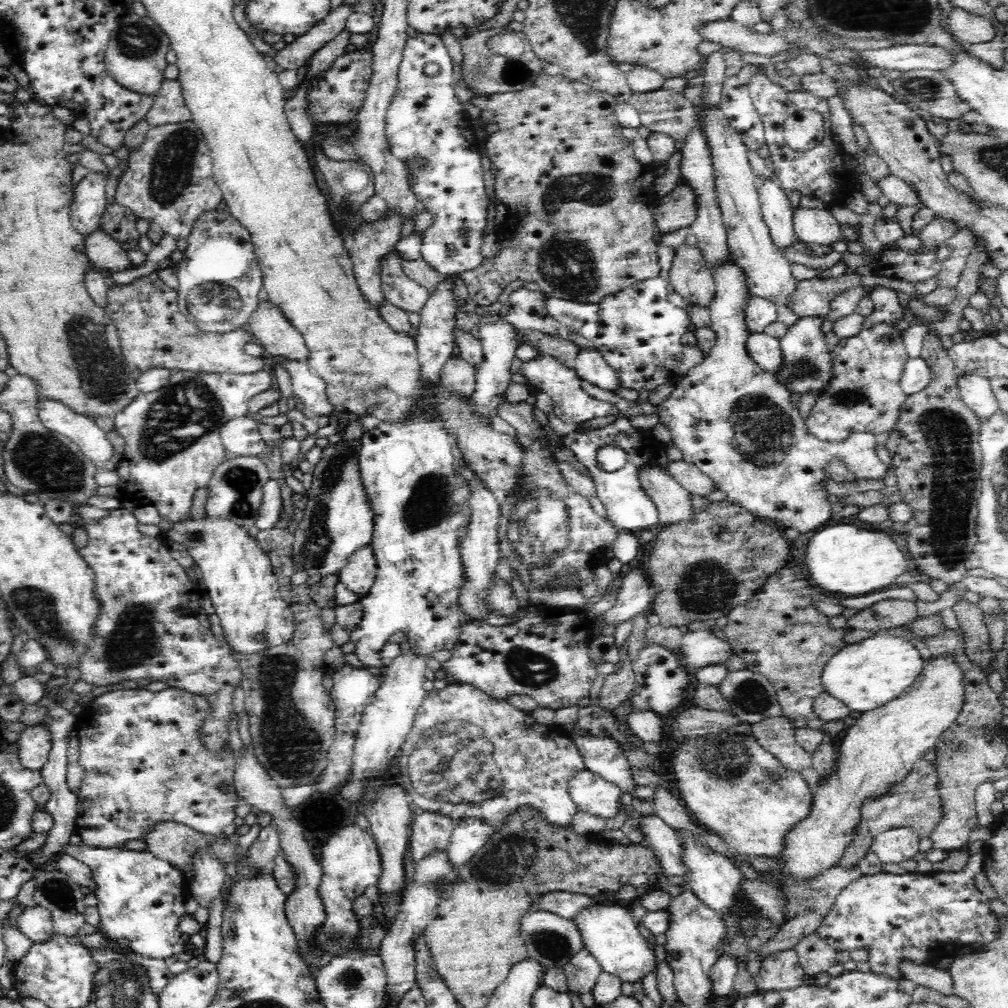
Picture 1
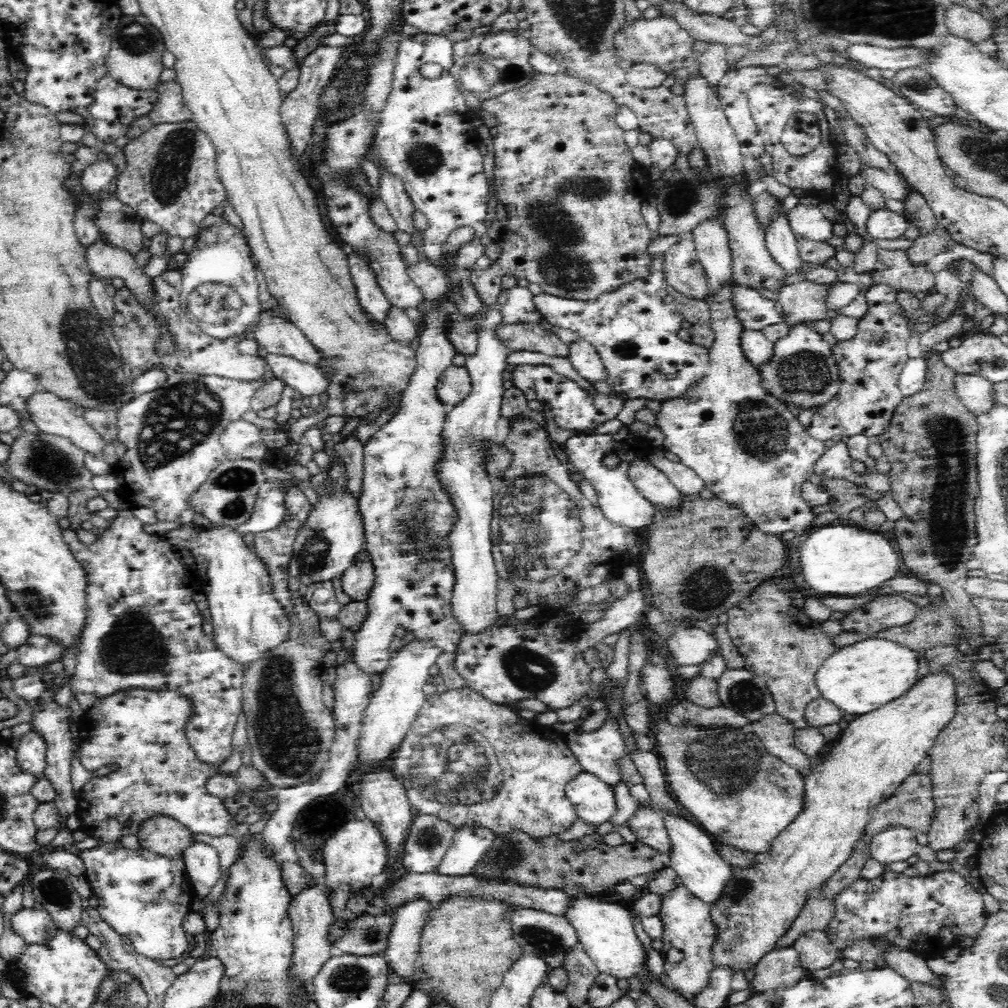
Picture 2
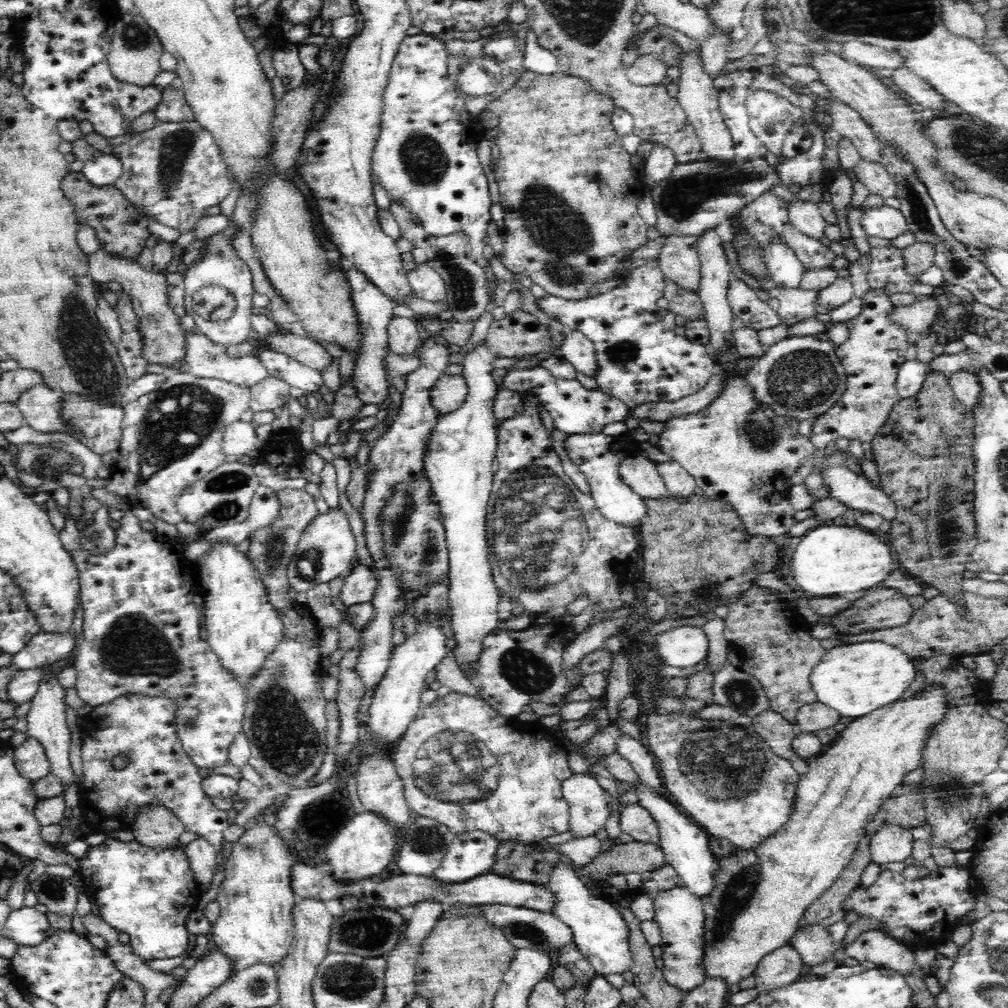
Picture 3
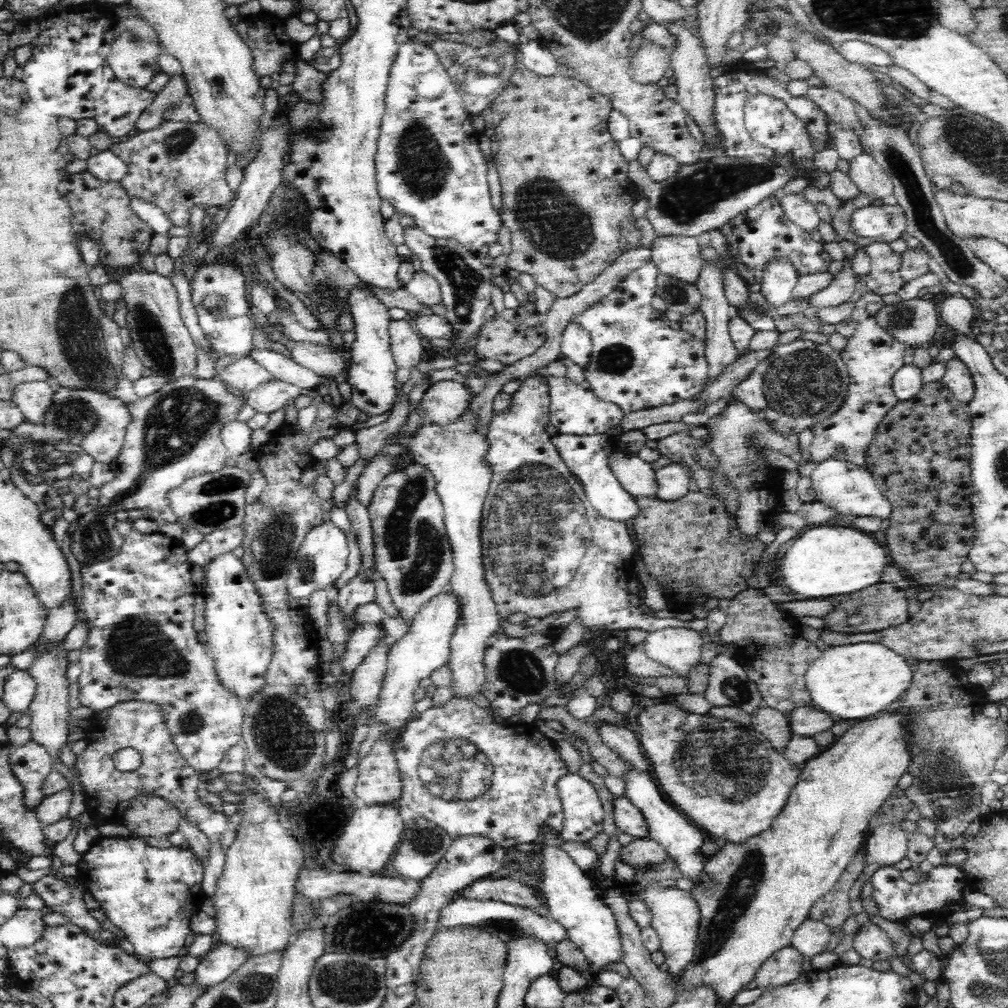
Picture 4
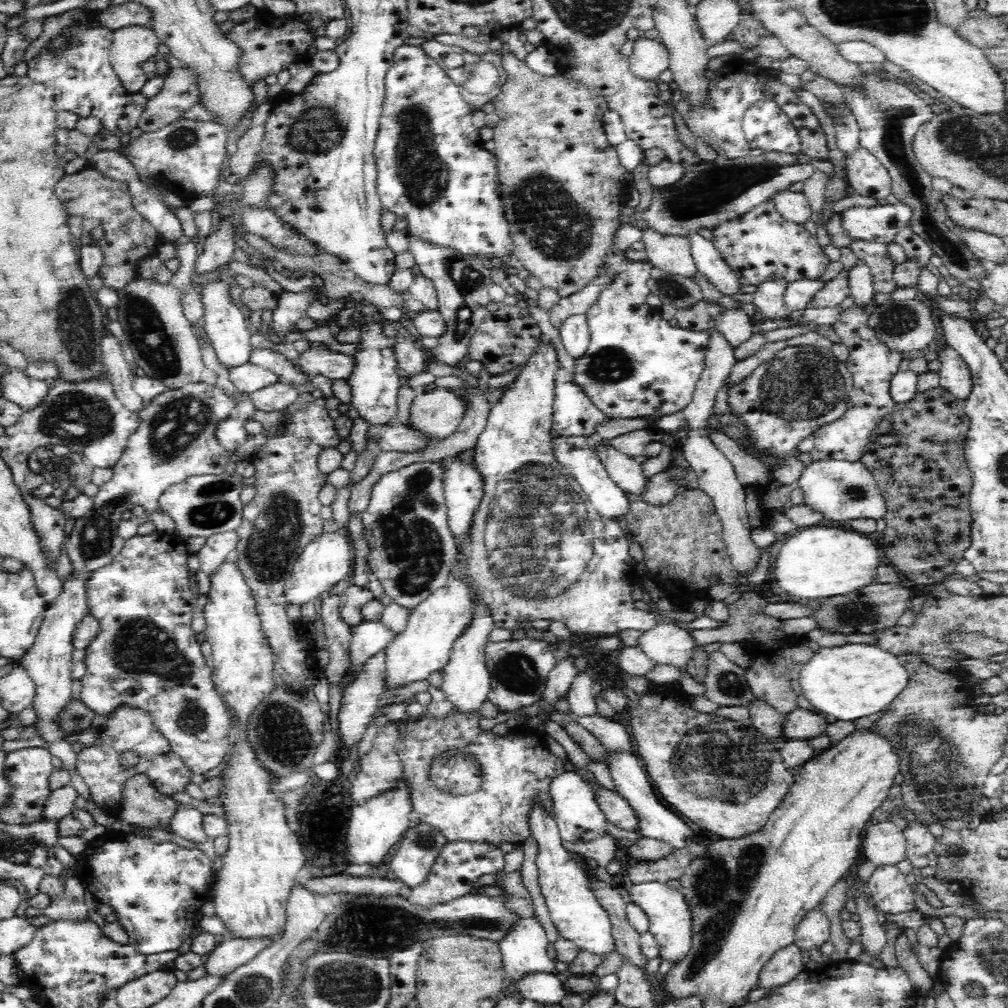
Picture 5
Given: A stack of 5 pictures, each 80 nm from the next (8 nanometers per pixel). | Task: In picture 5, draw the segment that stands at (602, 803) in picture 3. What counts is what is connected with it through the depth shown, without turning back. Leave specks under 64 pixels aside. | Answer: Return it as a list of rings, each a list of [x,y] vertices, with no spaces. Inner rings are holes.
[[[574,768],[568,769],[562,774],[555,775],[548,787],[548,796],[551,800],[551,808],[554,808],[554,820],[557,822],[562,840],[566,842],[590,842],[607,834],[605,830],[606,815],[598,806],[598,801],[591,792],[590,784],[583,780]]]

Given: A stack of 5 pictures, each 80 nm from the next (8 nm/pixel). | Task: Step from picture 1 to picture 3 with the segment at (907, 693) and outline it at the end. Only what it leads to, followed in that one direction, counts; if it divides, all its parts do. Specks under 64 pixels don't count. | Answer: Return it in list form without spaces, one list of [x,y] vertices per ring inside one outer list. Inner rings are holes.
[[[924,686],[915,696],[898,699],[885,708],[853,719],[820,755],[808,760],[808,774],[798,781],[791,812],[782,826],[754,847],[738,850],[736,856],[720,860],[720,866],[711,874],[711,891],[699,898],[706,913],[700,967],[707,979],[724,981],[730,993],[734,984],[756,972],[758,963],[767,954],[789,944],[808,906],[825,893],[848,866],[866,834],[866,825],[872,822],[881,804],[890,798],[896,787],[902,787],[904,776],[920,766],[923,744],[944,711],[943,690],[939,686]]]

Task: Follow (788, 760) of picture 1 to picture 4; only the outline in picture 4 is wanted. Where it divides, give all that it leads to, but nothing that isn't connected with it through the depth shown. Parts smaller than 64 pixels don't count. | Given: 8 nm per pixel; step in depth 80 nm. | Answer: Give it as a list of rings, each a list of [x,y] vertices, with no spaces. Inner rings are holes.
[[[769,706],[756,708],[751,715],[750,726],[764,735],[778,752],[784,753],[784,748],[793,737],[790,732],[790,716]]]

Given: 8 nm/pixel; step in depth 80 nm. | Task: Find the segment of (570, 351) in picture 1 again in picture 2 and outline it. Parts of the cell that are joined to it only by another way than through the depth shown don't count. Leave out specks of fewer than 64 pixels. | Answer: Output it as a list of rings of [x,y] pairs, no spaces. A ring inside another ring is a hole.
[[[500,322],[496,326],[496,335],[510,352],[532,350],[532,352],[542,352],[548,356],[567,357],[568,344],[562,342],[558,335],[540,324],[531,322],[504,324]]]

